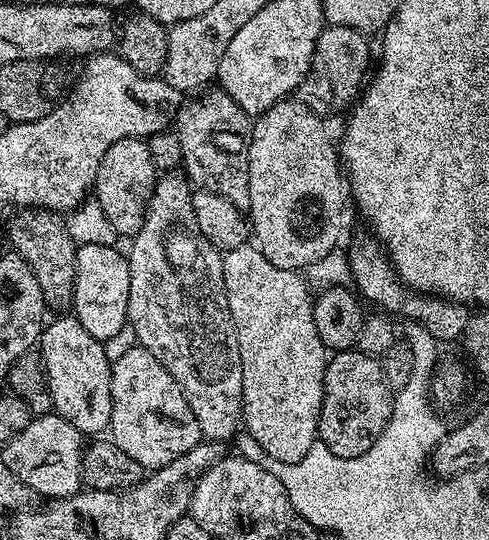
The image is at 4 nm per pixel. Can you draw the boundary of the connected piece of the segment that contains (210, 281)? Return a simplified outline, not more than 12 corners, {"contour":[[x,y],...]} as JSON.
{"contour":[[157,177],[126,250],[128,326],[201,435],[244,417],[242,360],[189,183]]}

